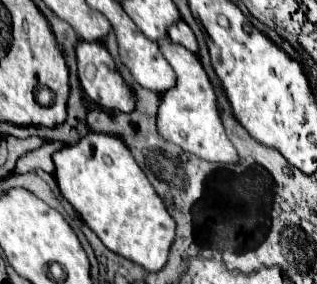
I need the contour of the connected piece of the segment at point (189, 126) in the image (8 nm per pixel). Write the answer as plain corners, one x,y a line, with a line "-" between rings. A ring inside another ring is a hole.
167,37
159,39
157,45
177,75
175,87
161,93
159,97
159,111
157,111
159,133
163,135
163,139
171,141
173,145
179,145
185,153
193,153
199,159
215,163
235,163
237,151
225,135
213,87
199,63
199,57
191,51
185,51
185,47
173,43

